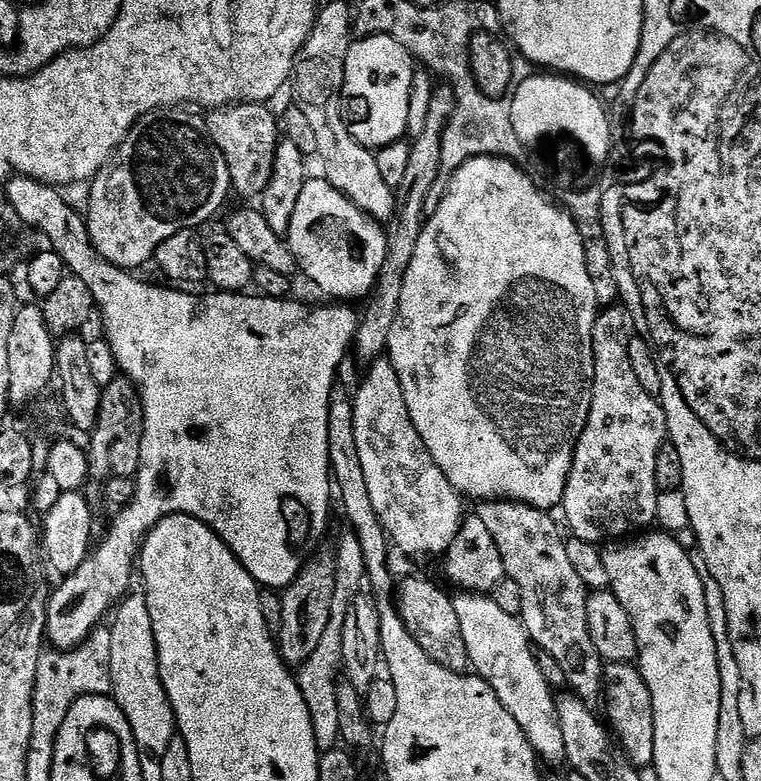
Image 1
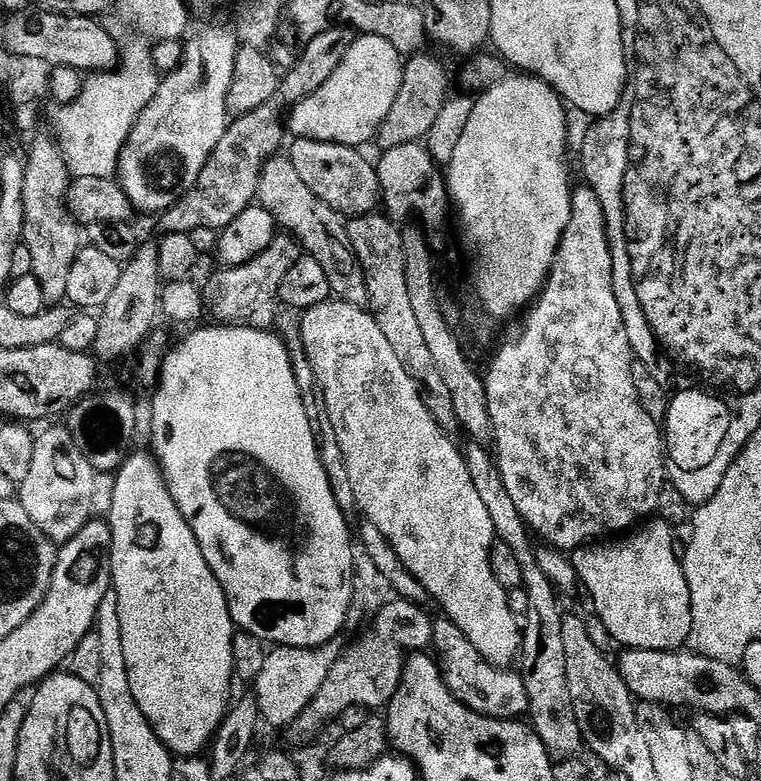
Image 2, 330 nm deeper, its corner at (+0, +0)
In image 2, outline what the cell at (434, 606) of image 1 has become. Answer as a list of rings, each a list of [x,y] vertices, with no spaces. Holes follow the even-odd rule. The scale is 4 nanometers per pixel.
[[[440,618],[433,623],[432,648],[446,686],[454,698],[470,711],[495,720],[520,720],[528,716],[530,694],[526,694],[526,682],[520,677],[519,671],[495,668],[486,662],[486,658],[474,650],[470,638],[466,638],[466,634],[462,634],[462,630],[458,630],[452,620]]]

